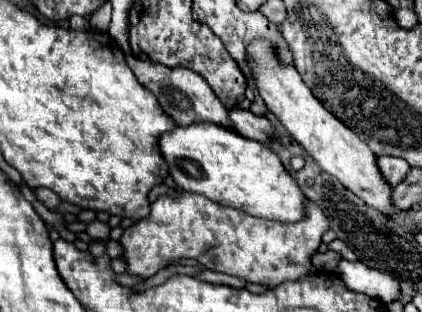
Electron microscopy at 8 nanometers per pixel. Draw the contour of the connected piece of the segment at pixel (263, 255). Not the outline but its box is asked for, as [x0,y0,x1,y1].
[120,190,328,286]

